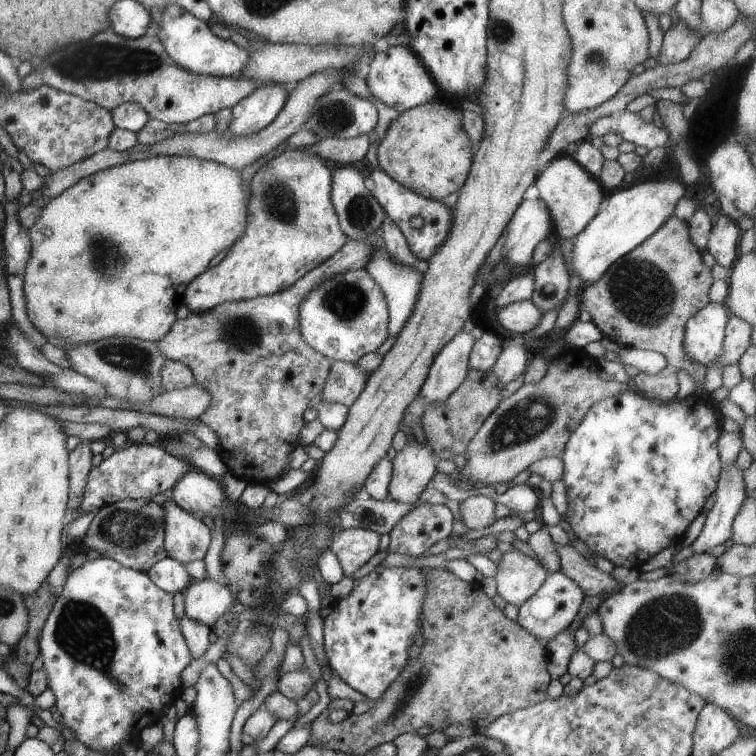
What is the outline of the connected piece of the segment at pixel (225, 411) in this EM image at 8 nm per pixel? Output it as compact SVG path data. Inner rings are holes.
M348 239L333 256L330 256L304 274L283 290L269 296L256 296L252 299L237 302L221 302L213 310L191 313L183 319L175 319L171 328L155 343L159 354L165 359L179 361L191 370L195 383L211 396L209 408L199 416L204 424L217 436L216 451L223 460L226 470L235 478L246 483L263 485L264 482L277 480L283 476L289 466L289 454L298 446L299 429L303 426L303 412L315 405L321 388L326 381L332 360L311 350L301 338L297 326L297 308L299 302L307 296L325 278L343 274L347 270L357 270L369 262L373 254L371 244Z

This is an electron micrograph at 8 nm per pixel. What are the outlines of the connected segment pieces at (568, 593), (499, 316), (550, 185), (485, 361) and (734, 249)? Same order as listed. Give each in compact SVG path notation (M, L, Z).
M560 570L547 575L543 584L537 588L537 592L527 598L521 606L518 606L517 622L529 634L532 634L540 642L549 642L555 638L561 630L565 630L579 610L583 602L583 592L574 580L567 578Z
M529 299L512 302L503 308L497 308L494 312L496 322L516 335L523 335L535 328L542 315Z
M565 152L549 161L545 170L534 180L538 198L551 214L553 236L567 240L581 232L587 223L597 214L597 206L606 197L600 182L581 168L572 156Z
M478 332L476 342L469 351L468 368L490 373L490 368L501 352L502 341L493 332Z
M726 215L718 216L717 222L711 227L706 250L714 261L725 268L730 268L736 261L738 253L738 240L741 230L735 221Z

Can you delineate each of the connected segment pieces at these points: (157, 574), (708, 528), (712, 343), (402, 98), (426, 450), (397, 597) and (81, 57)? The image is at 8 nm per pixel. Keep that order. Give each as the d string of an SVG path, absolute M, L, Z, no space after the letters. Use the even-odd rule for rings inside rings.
M169 557L155 562L146 573L159 590L169 594L185 590L192 581L192 578L185 571L184 565Z
M735 461L720 469L717 486L713 490L714 503L705 514L706 519L701 531L690 544L691 554L707 552L713 546L729 539L733 516L737 514L737 510L745 498L743 470L739 470L735 466Z
M708 301L687 319L683 328L683 350L689 360L707 370L721 356L728 316L725 305Z
M404 45L390 46L383 52L377 51L367 66L367 76L364 78L369 94L395 112L403 112L436 98L437 88L425 65L419 62L415 52Z
M406 442L392 459L388 497L399 504L415 504L436 473L437 458L428 443Z
M375 566L367 575L354 582L345 598L338 599L330 612L322 618L322 646L327 664L345 684L363 694L366 698L377 700L387 686L405 666L407 649L413 644L413 637L420 632L419 612L425 600L425 576L423 568Z
M111 30L97 32L83 42L83 48L81 42L69 44L31 63L31 70L41 76L41 85L93 102L109 111L124 102L135 103L147 112L149 119L167 124L186 123L214 114L222 108L235 106L253 90L273 84L247 80L240 75L203 76L187 72L167 56L157 36L150 32L139 38L125 38Z

